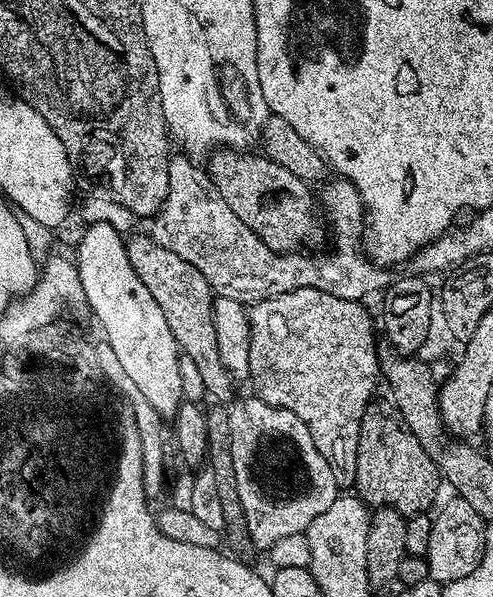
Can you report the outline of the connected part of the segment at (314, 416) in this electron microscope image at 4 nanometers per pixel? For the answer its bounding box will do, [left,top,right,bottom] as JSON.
[248,287,381,489]

